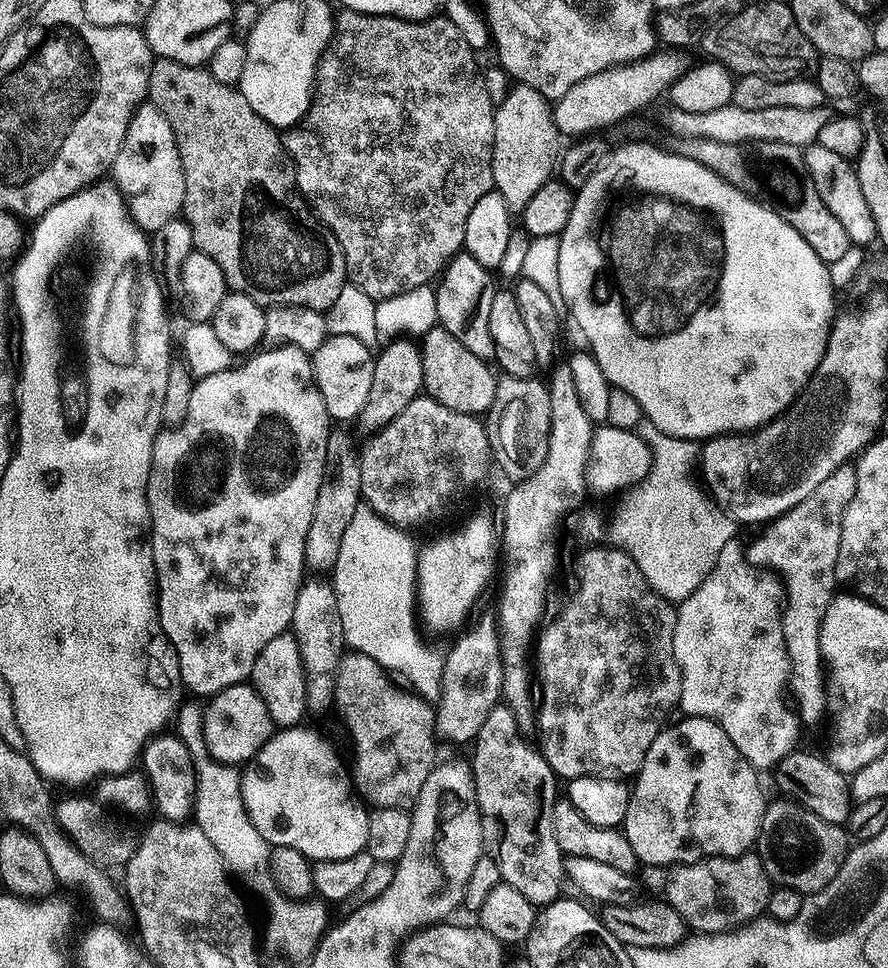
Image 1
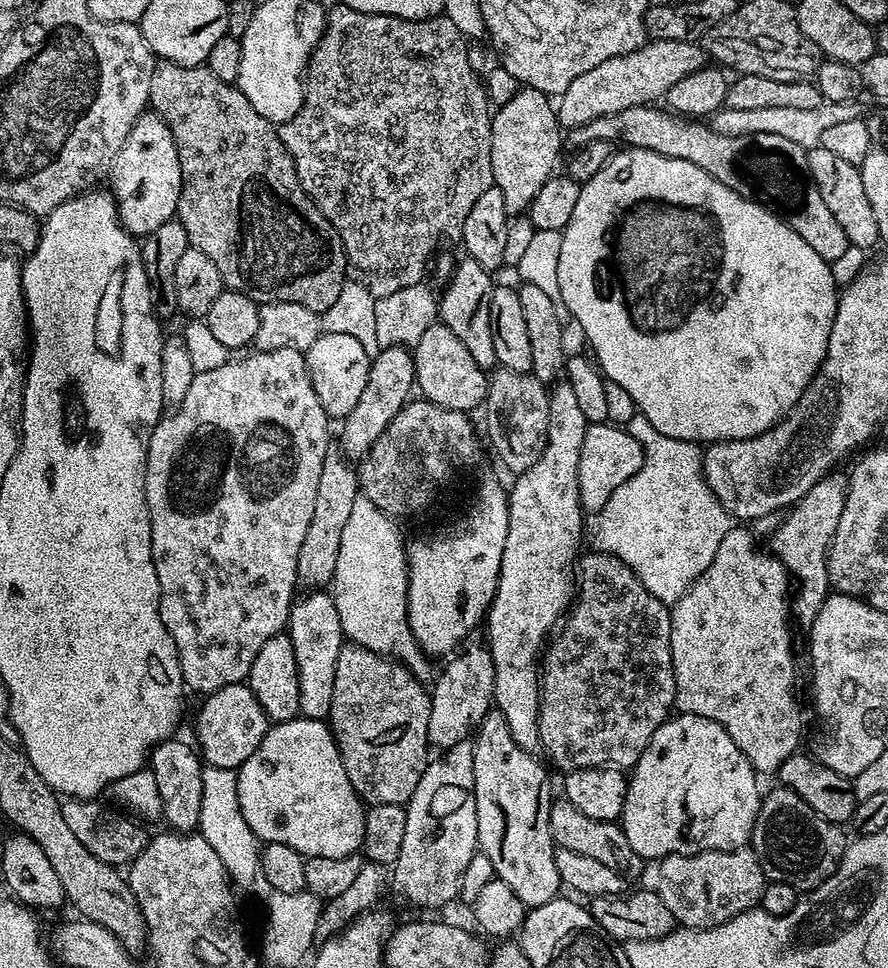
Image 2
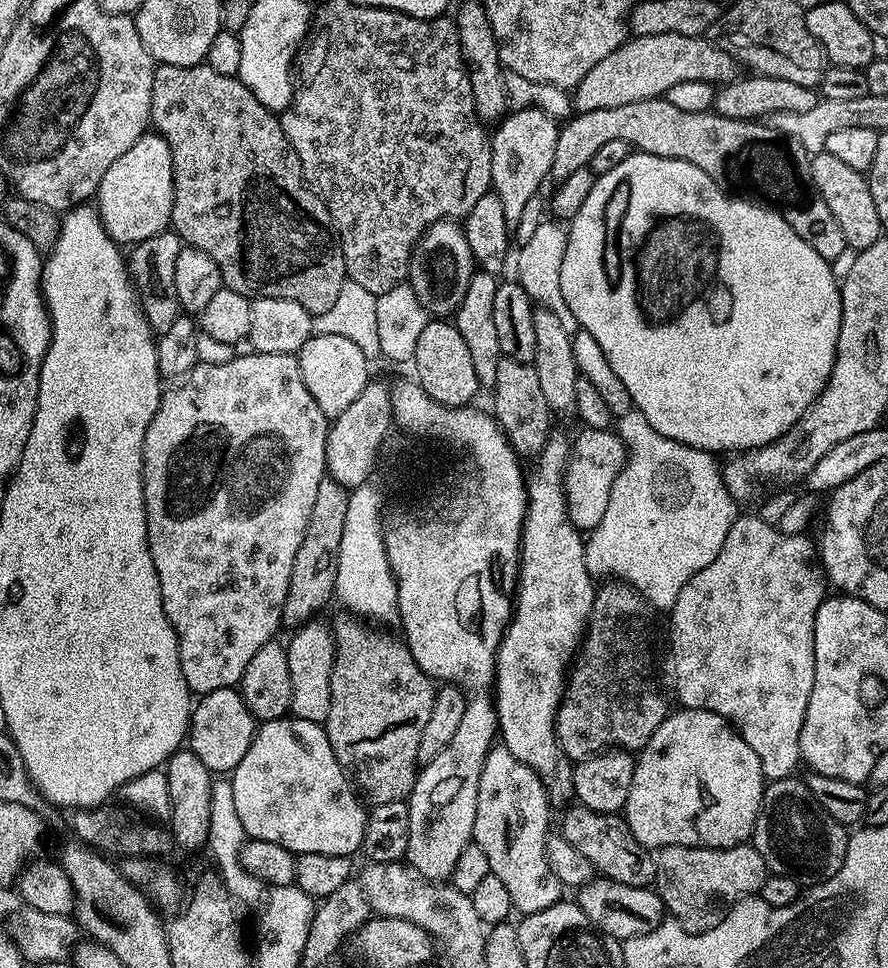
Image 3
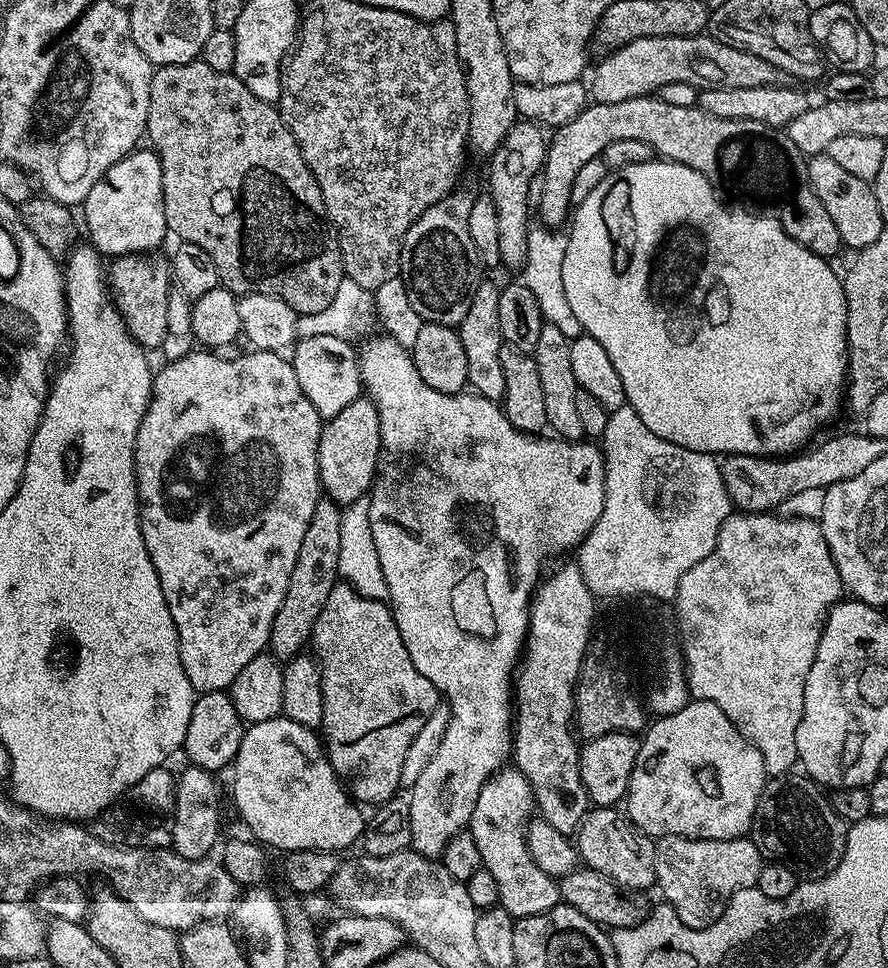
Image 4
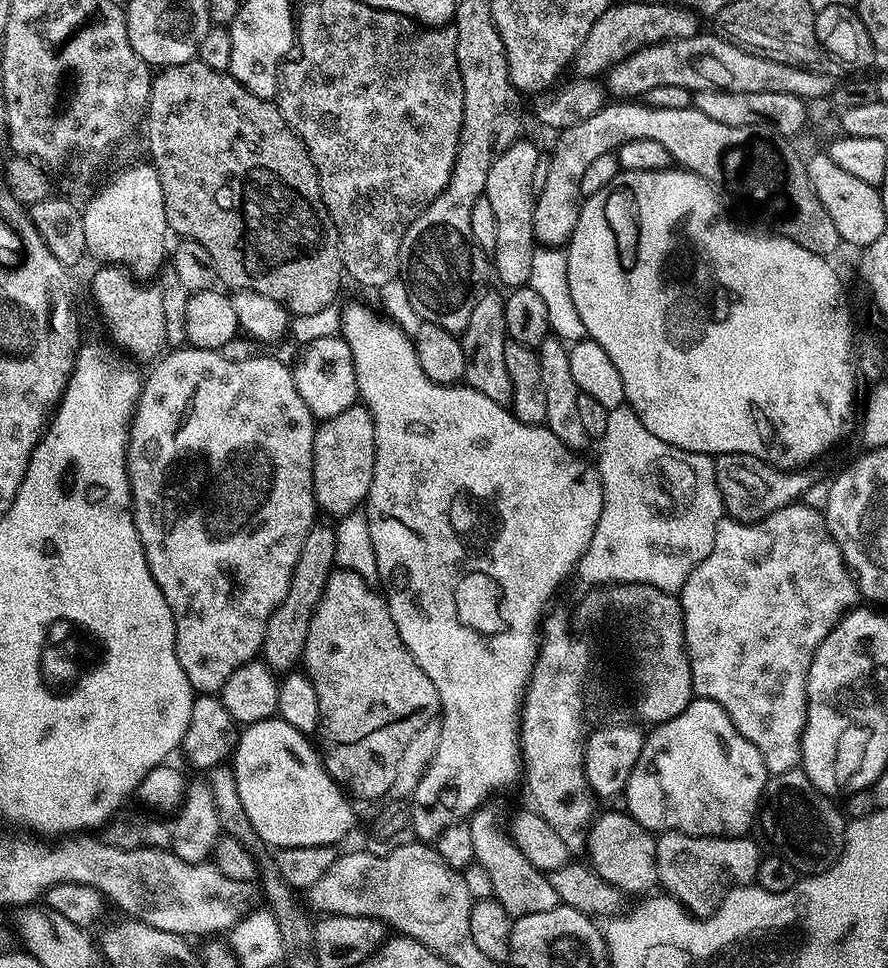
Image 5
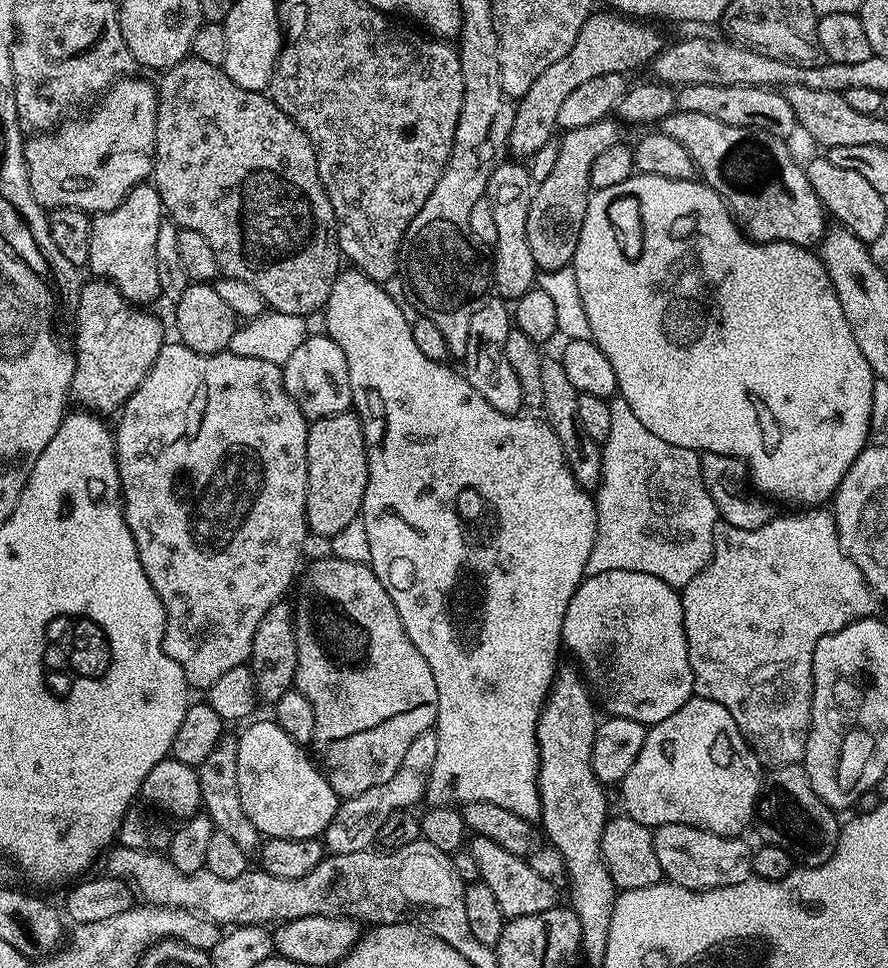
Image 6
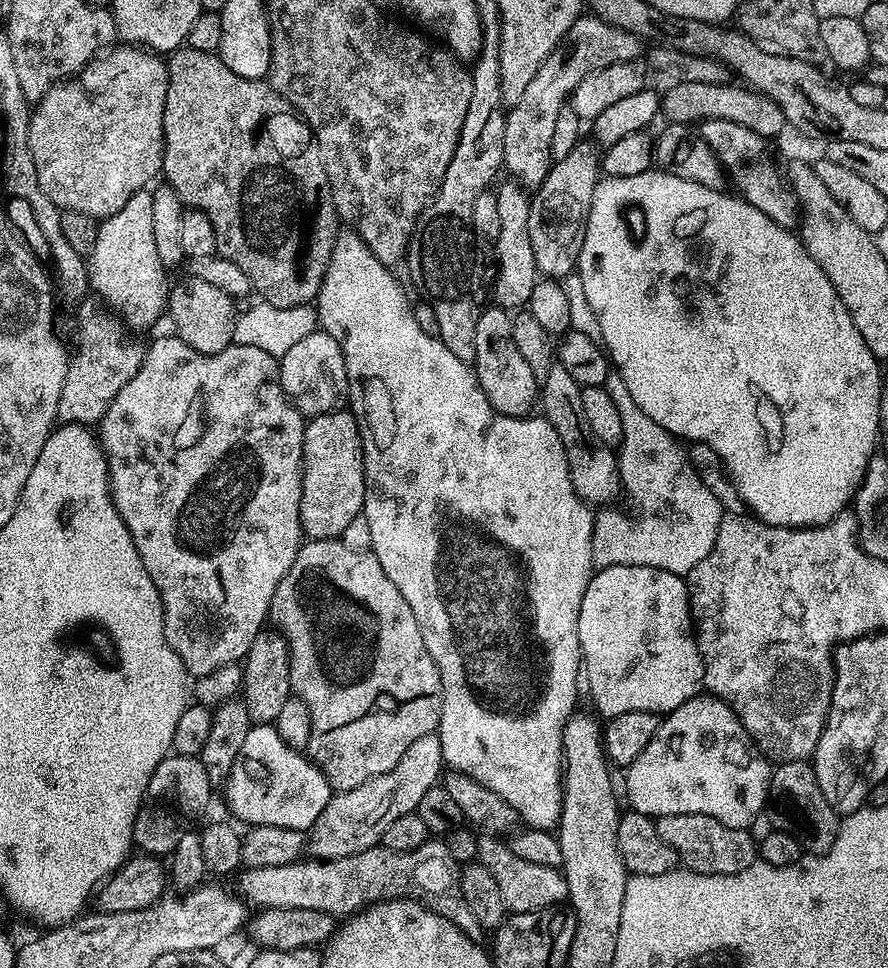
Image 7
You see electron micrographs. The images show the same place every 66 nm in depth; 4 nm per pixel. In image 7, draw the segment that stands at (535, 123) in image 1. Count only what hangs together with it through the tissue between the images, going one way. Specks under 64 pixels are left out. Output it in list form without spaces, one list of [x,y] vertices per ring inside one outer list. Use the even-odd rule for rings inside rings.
[[[504,184],[501,188],[495,189],[499,220],[499,238],[496,246],[502,251],[498,254],[500,266],[496,276],[496,288],[494,284],[494,296],[496,292],[495,303],[505,310],[525,307],[534,286],[538,283],[536,263],[533,260],[533,250],[528,236],[530,196],[529,193],[524,193],[527,191],[523,187],[512,184]]]

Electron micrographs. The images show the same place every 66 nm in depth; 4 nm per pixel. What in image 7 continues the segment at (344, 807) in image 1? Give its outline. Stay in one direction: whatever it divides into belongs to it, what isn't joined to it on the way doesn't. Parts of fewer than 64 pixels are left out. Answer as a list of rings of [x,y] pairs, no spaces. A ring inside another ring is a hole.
[[[275,727],[265,728],[268,729],[264,732],[264,744],[272,748],[272,761],[263,764],[260,760],[247,758],[236,760],[228,775],[226,803],[231,815],[245,820],[245,825],[261,824],[304,832],[315,825],[324,803],[334,795],[334,789],[328,783],[328,777],[303,751],[286,746]]]

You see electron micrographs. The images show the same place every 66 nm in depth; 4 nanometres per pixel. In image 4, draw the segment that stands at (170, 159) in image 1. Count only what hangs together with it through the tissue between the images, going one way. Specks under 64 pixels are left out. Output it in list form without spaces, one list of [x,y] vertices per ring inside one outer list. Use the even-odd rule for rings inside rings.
[[[133,150],[124,156],[86,194],[82,224],[88,227],[91,247],[104,258],[148,254],[169,235],[164,213],[162,166],[151,150]]]

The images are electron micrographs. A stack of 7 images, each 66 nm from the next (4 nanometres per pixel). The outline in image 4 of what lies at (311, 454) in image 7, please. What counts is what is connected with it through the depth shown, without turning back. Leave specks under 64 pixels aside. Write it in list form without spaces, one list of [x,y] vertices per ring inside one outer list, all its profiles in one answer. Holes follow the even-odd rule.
[[[367,398],[350,402],[342,411],[323,421],[318,438],[318,470],[323,495],[341,506],[369,495],[382,463],[380,419],[376,404]]]

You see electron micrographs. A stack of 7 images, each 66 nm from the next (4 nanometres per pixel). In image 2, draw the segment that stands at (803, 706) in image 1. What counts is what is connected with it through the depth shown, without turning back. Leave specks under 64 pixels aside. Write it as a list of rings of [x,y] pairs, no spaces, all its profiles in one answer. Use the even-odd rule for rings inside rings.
[[[829,474],[823,476],[814,487],[796,504],[792,505],[788,516],[776,528],[772,536],[772,548],[776,559],[784,563],[789,577],[800,585],[795,585],[794,599],[790,608],[804,626],[814,622],[818,610],[828,601],[830,585],[828,583],[828,551],[834,534],[838,530],[838,518],[842,518],[842,506],[846,506],[848,476]]]

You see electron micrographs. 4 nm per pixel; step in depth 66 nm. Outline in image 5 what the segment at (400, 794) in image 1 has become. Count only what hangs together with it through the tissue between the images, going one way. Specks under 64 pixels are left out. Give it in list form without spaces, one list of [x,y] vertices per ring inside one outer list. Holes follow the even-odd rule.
[[[336,570],[329,576],[310,618],[302,668],[314,686],[314,694],[318,694],[318,737],[324,768],[345,793],[376,800],[391,793],[394,778],[398,778],[398,762],[402,762],[410,738],[414,738],[422,726],[437,719],[440,699],[434,682],[426,678],[422,666],[418,666],[414,654],[410,654],[402,642],[387,599],[364,580],[367,579],[361,573],[347,570]]]

